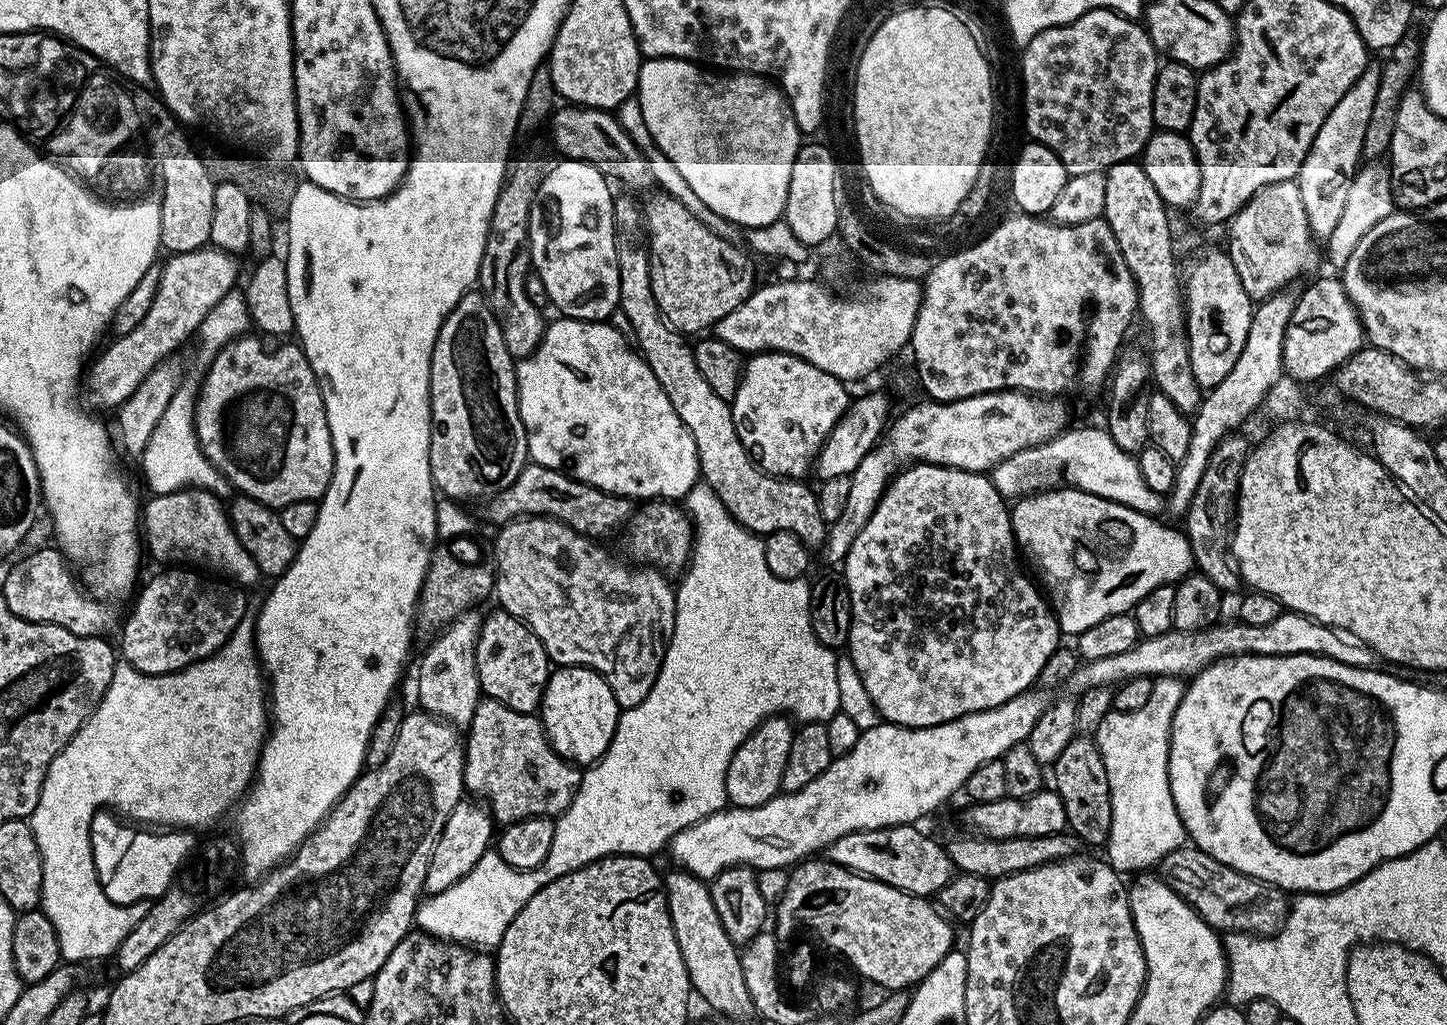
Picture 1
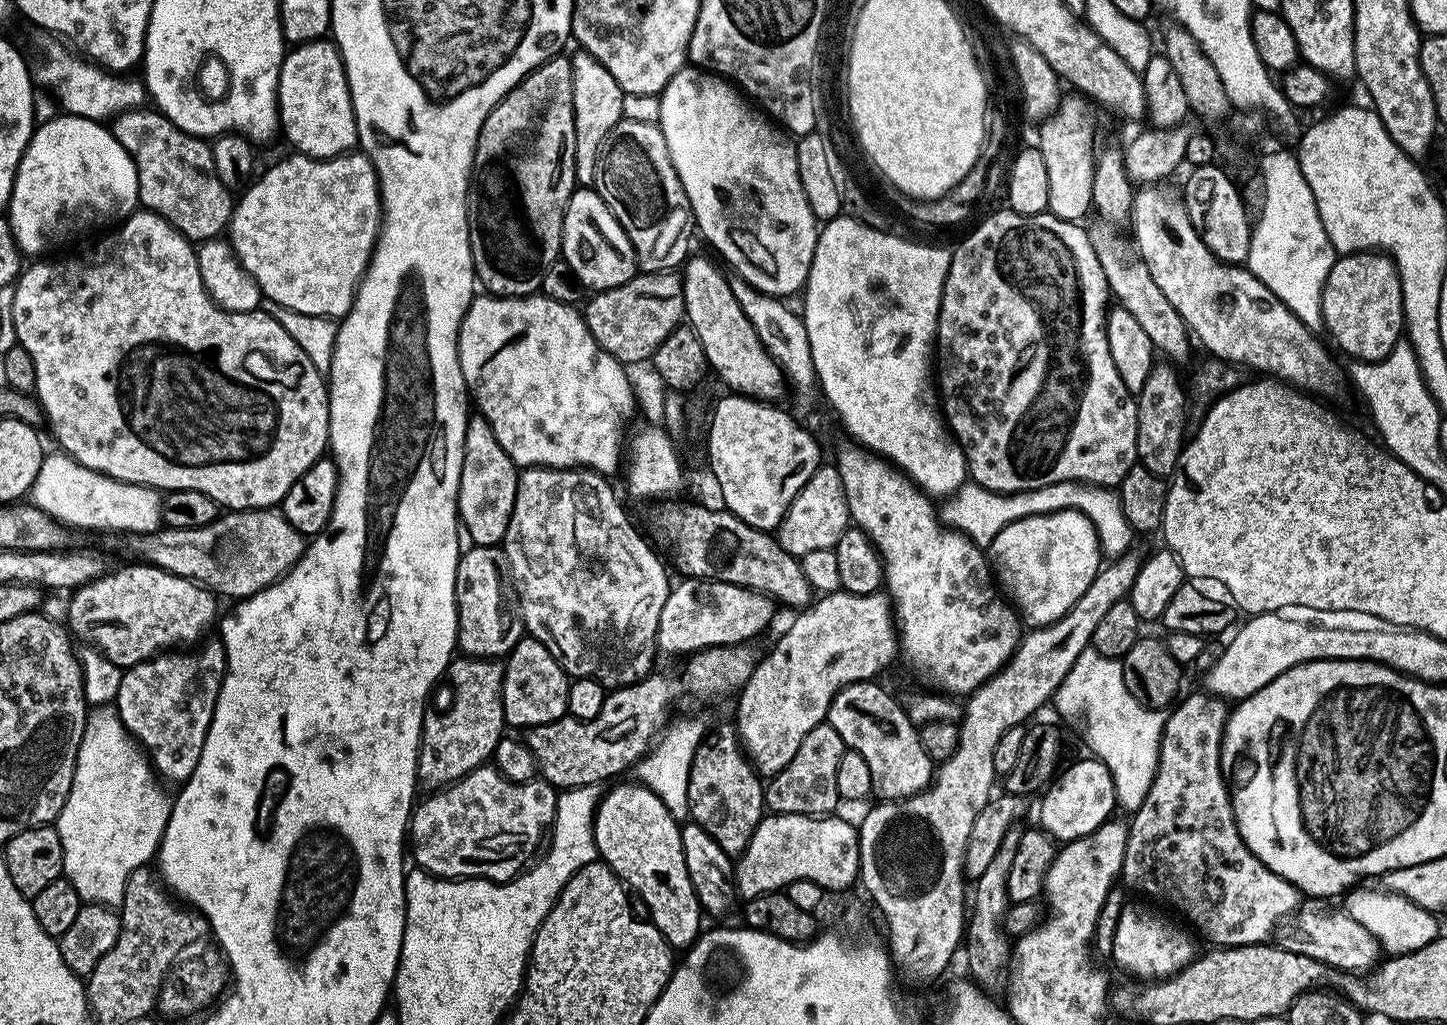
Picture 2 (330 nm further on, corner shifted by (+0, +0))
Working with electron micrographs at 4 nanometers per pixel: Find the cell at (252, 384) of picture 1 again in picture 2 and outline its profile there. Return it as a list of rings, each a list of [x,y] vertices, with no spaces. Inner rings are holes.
[[[137,210],[115,229],[113,236],[100,240],[89,252],[72,256],[69,260],[44,260],[32,262],[23,269],[14,285],[14,330],[19,347],[30,354],[34,362],[36,379],[35,399],[38,401],[43,419],[57,440],[59,451],[71,460],[77,460],[95,472],[106,474],[127,484],[141,484],[147,488],[163,490],[165,493],[178,490],[198,490],[224,510],[247,510],[249,508],[271,508],[279,505],[284,496],[325,455],[328,448],[328,384],[325,373],[320,372],[306,358],[302,346],[274,322],[262,310],[255,312],[227,312],[210,298],[198,274],[196,248],[166,218],[157,212]]]

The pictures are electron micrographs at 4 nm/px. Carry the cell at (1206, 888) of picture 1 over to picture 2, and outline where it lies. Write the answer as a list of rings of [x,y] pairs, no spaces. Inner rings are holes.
[[[1305,903],[1291,917],[1290,923],[1279,929],[1280,947],[1294,954],[1306,954],[1306,958],[1314,958],[1318,962],[1327,964],[1332,970],[1357,974],[1367,974],[1373,971],[1382,956],[1380,943],[1376,941],[1374,934],[1370,934],[1370,930],[1366,930],[1362,922],[1354,922],[1352,915],[1343,907],[1331,908],[1328,904],[1331,903]]]

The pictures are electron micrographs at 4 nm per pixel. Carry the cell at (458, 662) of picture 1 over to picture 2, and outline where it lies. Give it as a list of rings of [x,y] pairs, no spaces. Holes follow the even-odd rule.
[[[476,546],[461,555],[456,571],[456,642],[459,651],[477,658],[504,658],[525,632],[503,551],[496,546]]]

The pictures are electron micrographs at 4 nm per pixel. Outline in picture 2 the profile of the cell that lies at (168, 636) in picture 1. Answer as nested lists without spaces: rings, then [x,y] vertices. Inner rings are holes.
[[[213,638],[209,644],[201,643],[198,650],[168,650],[157,654],[150,660],[135,664],[121,675],[114,707],[161,781],[173,780],[176,786],[180,786],[190,778],[190,774],[194,774],[194,766],[198,766],[198,758],[202,758],[202,746],[214,718],[214,706],[218,702],[225,671],[224,641]]]

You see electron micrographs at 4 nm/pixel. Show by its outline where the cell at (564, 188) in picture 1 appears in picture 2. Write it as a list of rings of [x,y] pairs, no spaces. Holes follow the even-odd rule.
[[[580,186],[568,199],[564,211],[562,258],[572,267],[585,289],[617,288],[637,275],[636,251],[624,227],[617,222],[606,202],[591,187]]]

